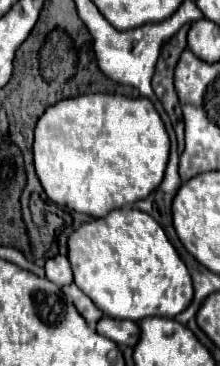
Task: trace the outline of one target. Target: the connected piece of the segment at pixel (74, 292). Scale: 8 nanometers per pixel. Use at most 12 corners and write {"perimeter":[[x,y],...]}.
{"perimeter":[[63,286],[89,328],[95,328],[101,310],[75,286]]}

